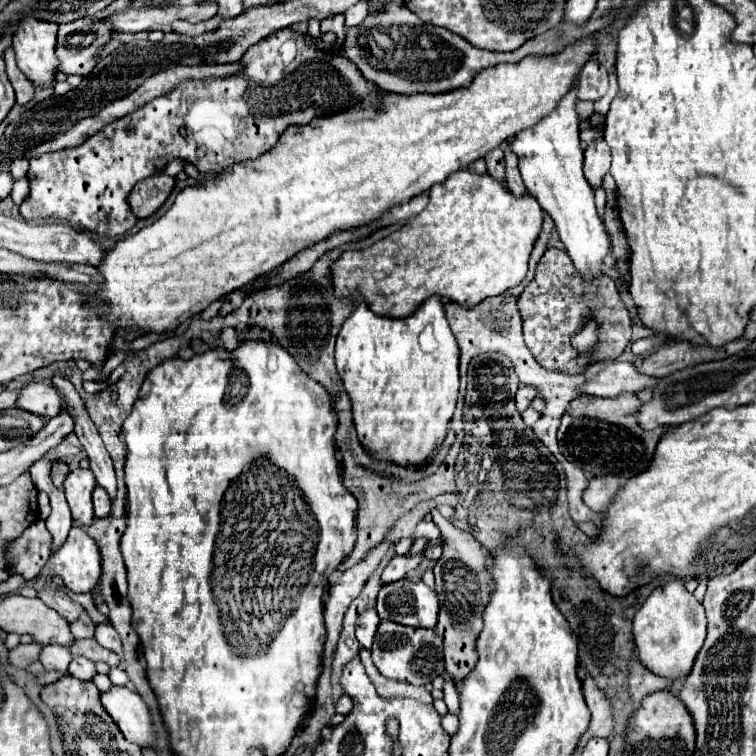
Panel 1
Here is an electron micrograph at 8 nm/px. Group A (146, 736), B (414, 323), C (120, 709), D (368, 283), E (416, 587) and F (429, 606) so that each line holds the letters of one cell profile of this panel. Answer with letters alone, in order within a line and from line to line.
A C
B
D
E F

